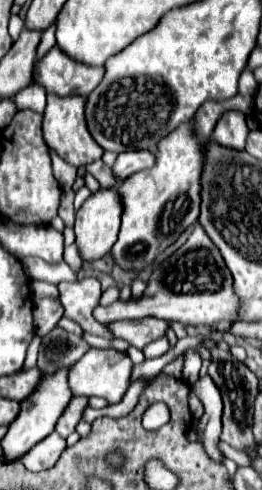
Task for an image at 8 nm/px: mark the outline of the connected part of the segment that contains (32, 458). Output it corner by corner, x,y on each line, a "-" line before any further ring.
52,432
44,442
38,442
32,450
28,450
28,454
24,454
18,461
30,470
46,470
60,458
64,448
66,448
64,438

